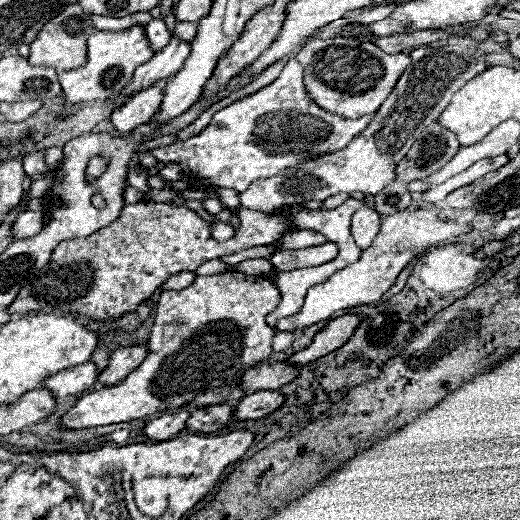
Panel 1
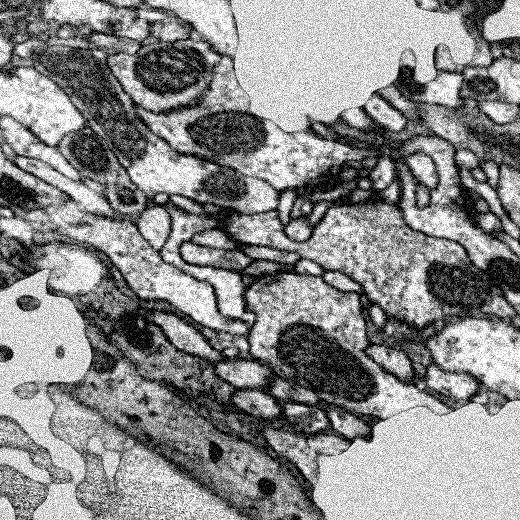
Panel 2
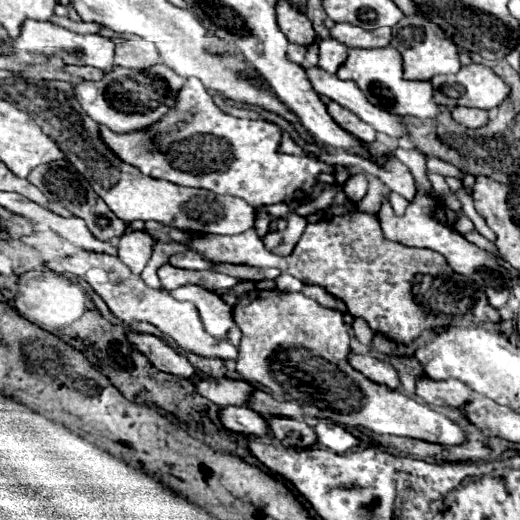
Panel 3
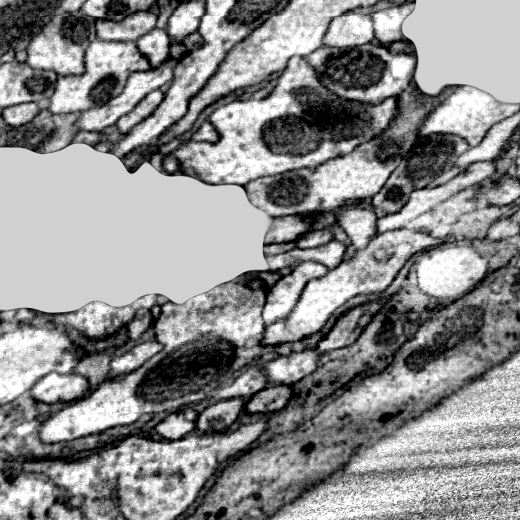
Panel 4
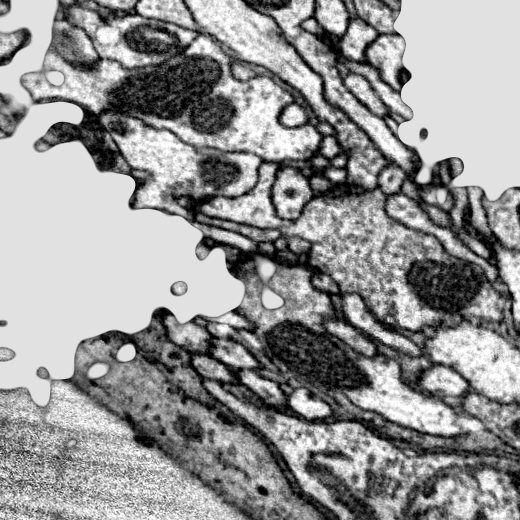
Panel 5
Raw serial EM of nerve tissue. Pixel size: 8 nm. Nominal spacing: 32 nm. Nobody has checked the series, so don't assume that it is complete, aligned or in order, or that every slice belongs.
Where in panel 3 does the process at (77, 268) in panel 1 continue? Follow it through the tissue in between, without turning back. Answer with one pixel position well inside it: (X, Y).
(399, 290)

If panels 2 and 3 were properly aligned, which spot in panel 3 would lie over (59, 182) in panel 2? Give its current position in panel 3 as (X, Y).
(35, 213)

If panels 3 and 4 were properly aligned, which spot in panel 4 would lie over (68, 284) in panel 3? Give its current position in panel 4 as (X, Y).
(431, 255)

